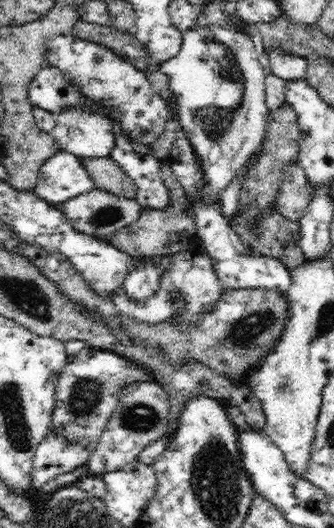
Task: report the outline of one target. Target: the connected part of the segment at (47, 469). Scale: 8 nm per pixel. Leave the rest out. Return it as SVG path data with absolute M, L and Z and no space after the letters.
M50 432L38 445L33 458L31 483L41 490L47 481L61 474L72 472L87 465L92 451L77 444L66 443L61 437Z

